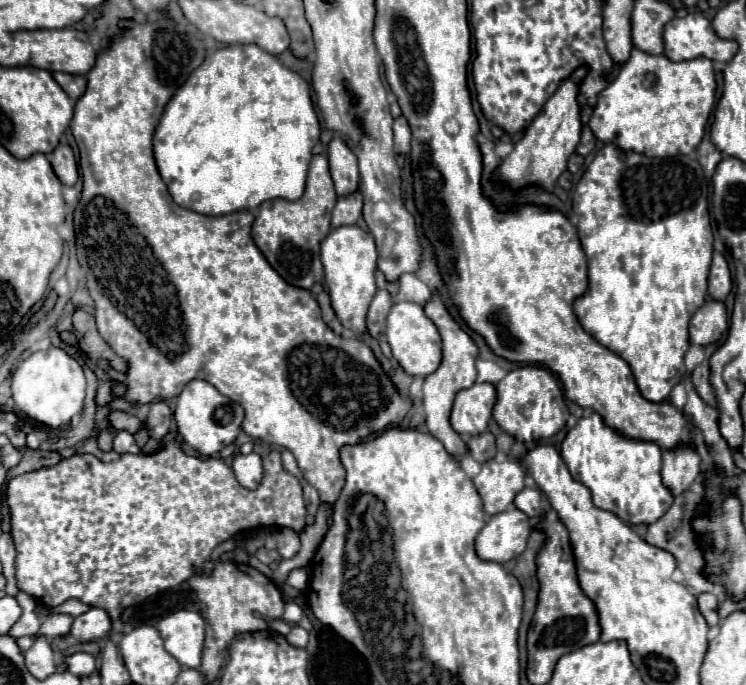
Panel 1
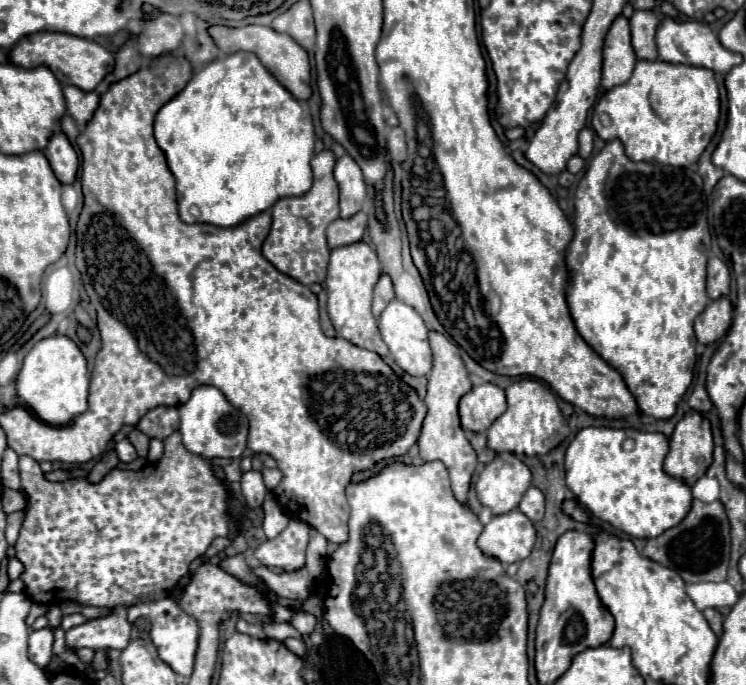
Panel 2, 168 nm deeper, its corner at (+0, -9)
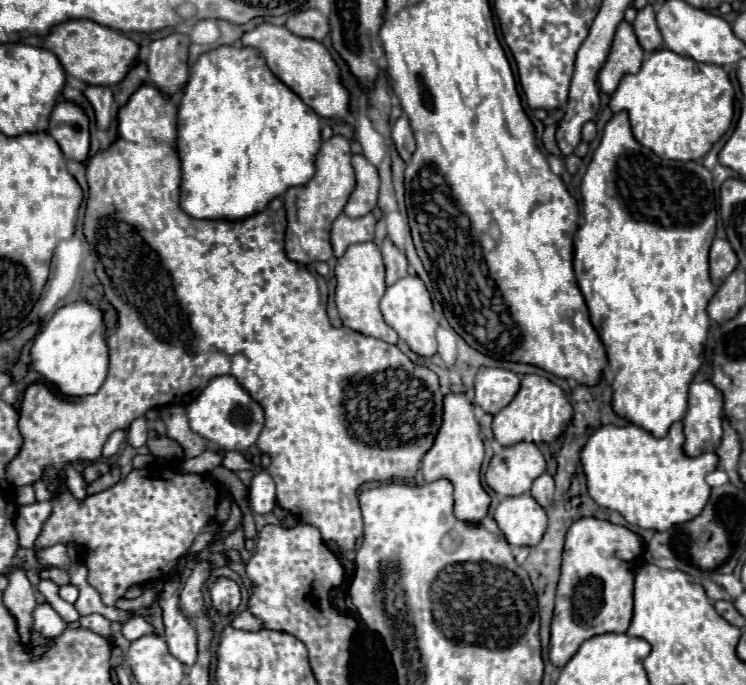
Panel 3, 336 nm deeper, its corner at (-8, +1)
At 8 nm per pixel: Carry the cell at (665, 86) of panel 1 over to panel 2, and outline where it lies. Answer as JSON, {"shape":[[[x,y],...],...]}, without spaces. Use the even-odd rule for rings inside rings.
{"shape":[[[638,60],[626,84],[604,92],[592,114],[592,128],[604,140],[620,140],[628,158],[650,164],[692,166],[710,144],[720,116],[714,72],[662,60]]]}

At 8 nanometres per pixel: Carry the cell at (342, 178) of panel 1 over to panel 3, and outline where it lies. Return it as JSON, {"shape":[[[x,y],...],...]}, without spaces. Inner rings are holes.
{"shape":[[[360,154],[352,156],[352,166],[356,170],[358,184],[348,204],[344,206],[344,214],[350,218],[360,218],[360,216],[370,214],[376,208],[380,178],[378,178],[378,170]]]}

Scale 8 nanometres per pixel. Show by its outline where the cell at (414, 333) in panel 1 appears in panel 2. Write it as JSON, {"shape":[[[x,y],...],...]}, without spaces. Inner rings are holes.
{"shape":[[[392,300],[382,316],[380,316],[380,322],[378,322],[378,328],[380,328],[380,334],[384,338],[384,342],[388,344],[396,364],[410,376],[426,376],[432,368],[432,350],[430,350],[430,342],[428,342],[428,328],[424,324],[424,320],[420,318],[420,314],[402,304],[400,300]]]}

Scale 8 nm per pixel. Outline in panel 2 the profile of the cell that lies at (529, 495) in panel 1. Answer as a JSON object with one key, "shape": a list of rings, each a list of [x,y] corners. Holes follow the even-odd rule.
{"shape":[[[530,486],[530,488],[526,490],[526,494],[524,494],[524,498],[520,500],[518,510],[520,510],[522,514],[526,514],[532,522],[542,520],[542,516],[544,516],[544,494],[542,494],[538,488]]]}

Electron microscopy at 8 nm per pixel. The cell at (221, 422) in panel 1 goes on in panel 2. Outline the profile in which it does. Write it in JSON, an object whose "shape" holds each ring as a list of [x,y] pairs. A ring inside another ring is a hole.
{"shape":[[[198,386],[192,390],[188,402],[180,408],[180,434],[184,446],[204,458],[238,458],[246,448],[248,418],[236,410],[224,394],[214,386]],[[222,420],[222,422],[220,422]]]}

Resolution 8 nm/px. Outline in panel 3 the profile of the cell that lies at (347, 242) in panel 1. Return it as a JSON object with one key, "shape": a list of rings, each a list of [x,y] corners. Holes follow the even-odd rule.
{"shape":[[[374,242],[352,244],[336,264],[336,280],[338,280],[336,307],[342,324],[364,336],[372,336],[372,338],[380,338],[388,344],[396,344],[398,334],[384,322],[382,312],[380,312],[380,298],[386,290],[384,262],[382,262],[380,248],[376,248]]]}

